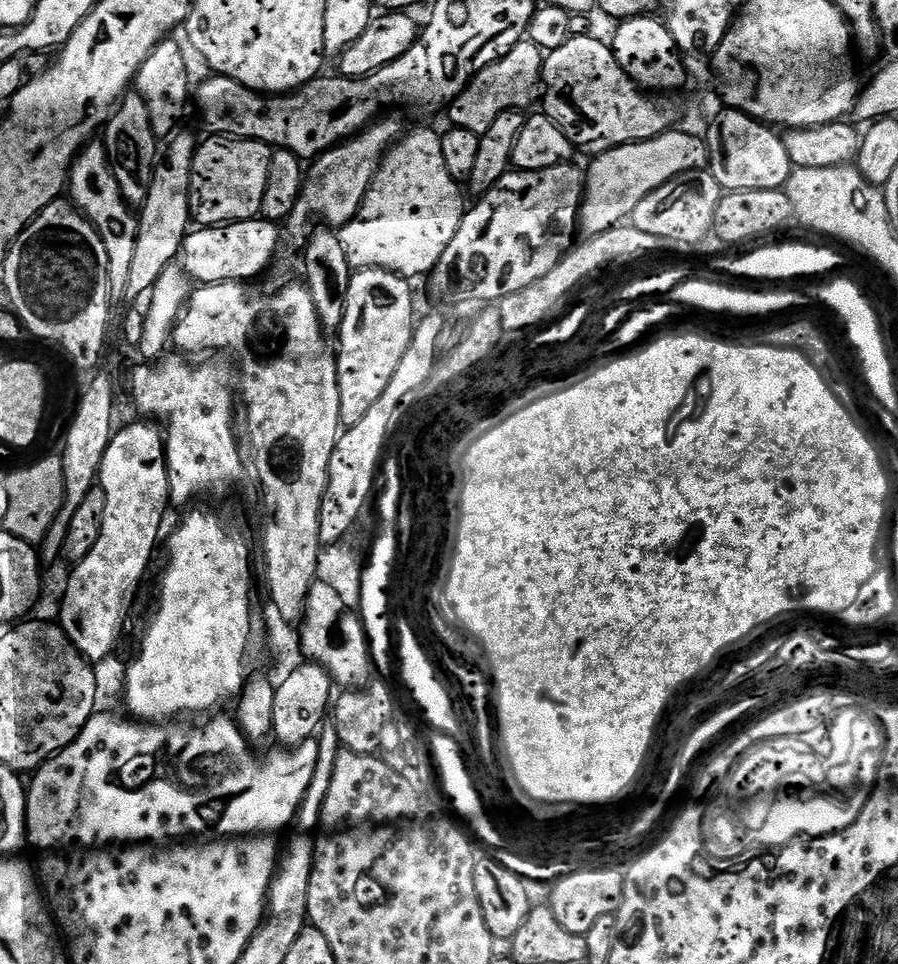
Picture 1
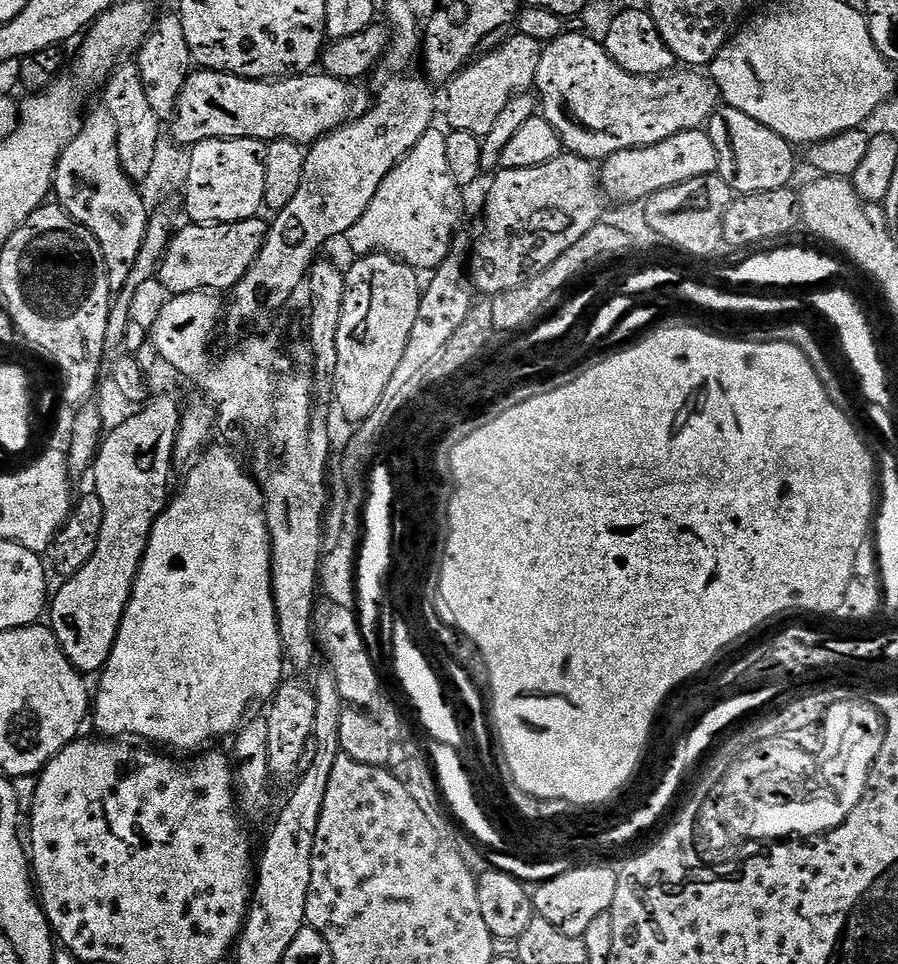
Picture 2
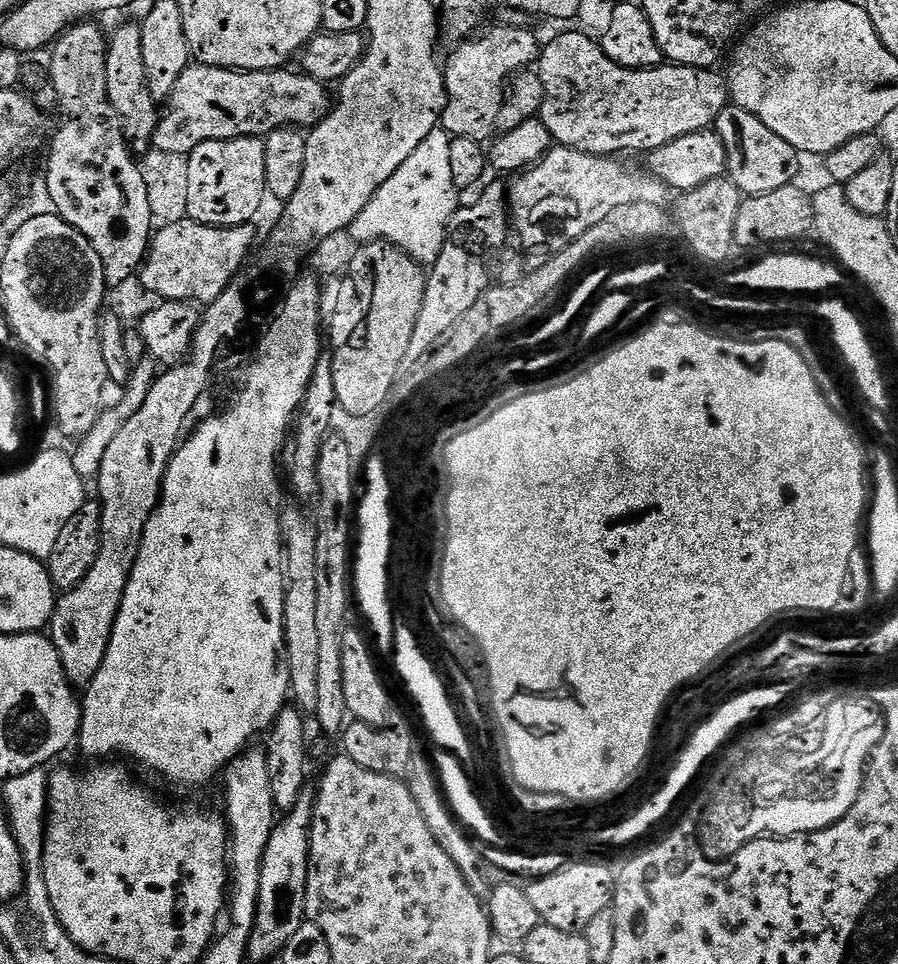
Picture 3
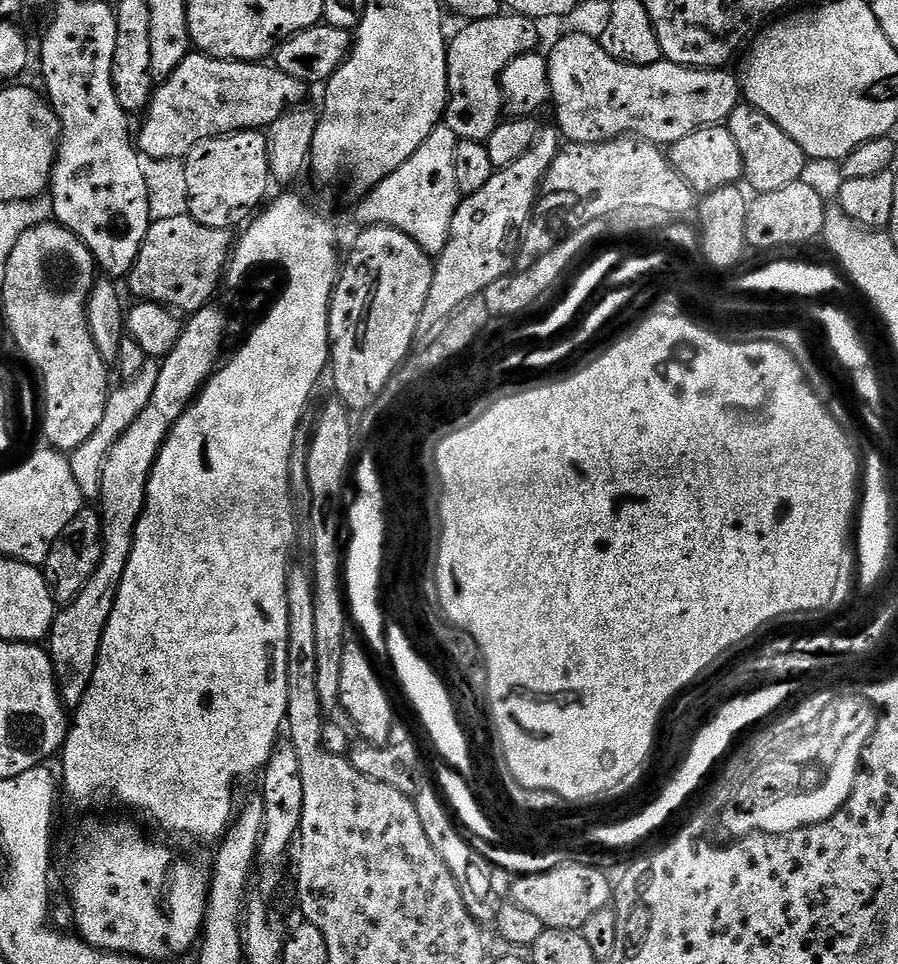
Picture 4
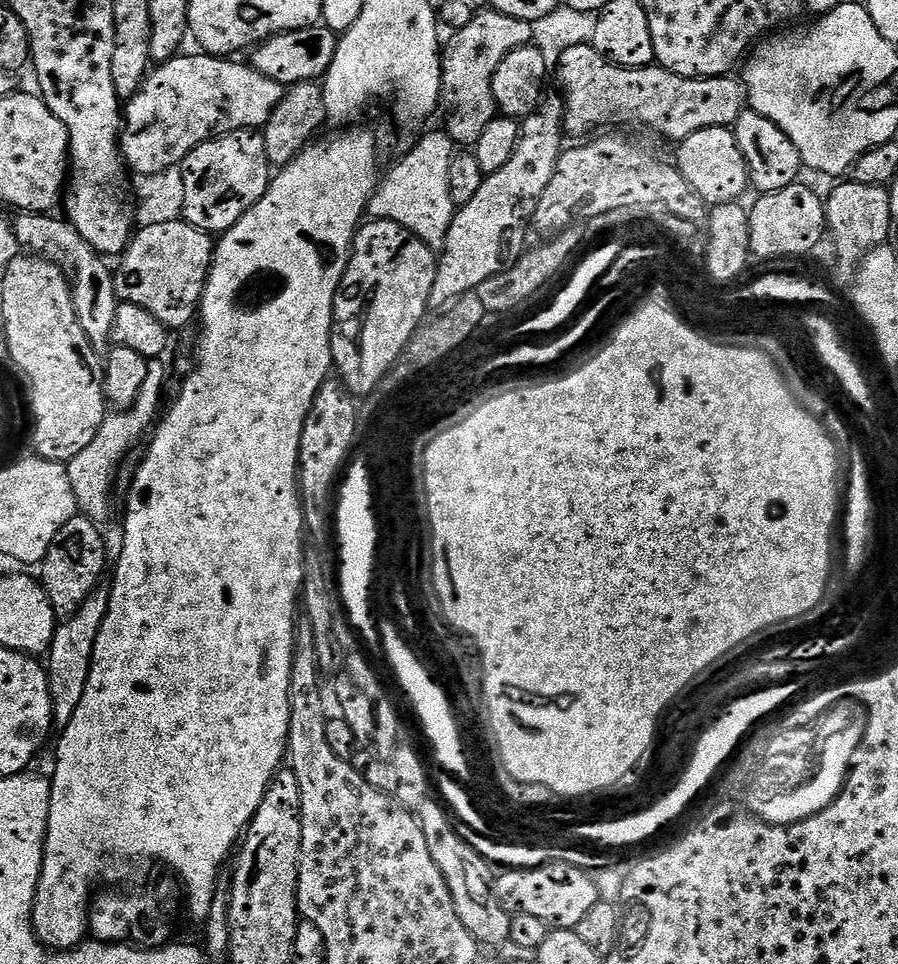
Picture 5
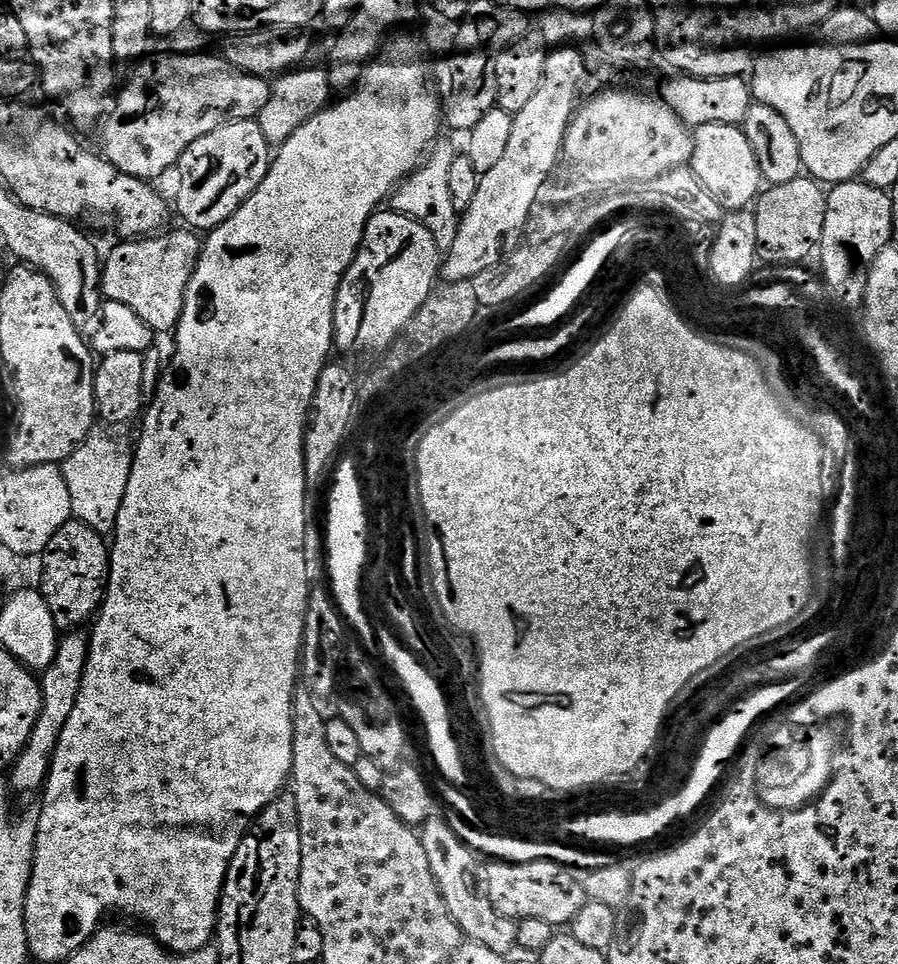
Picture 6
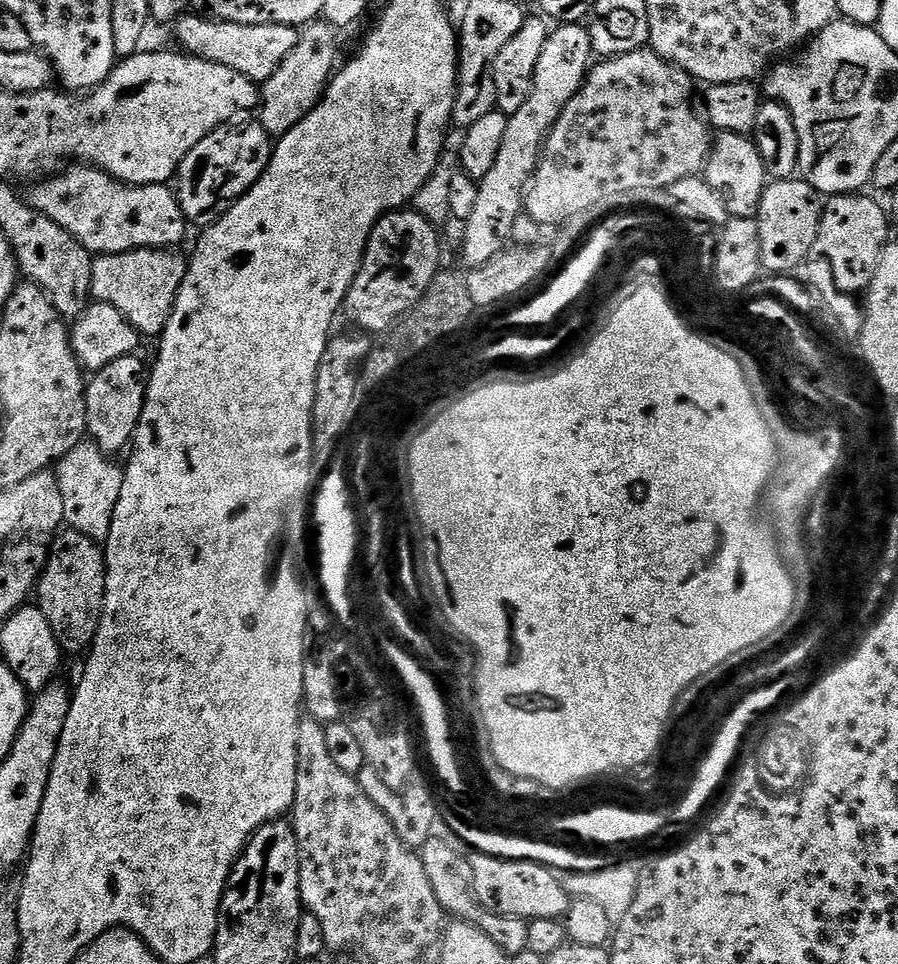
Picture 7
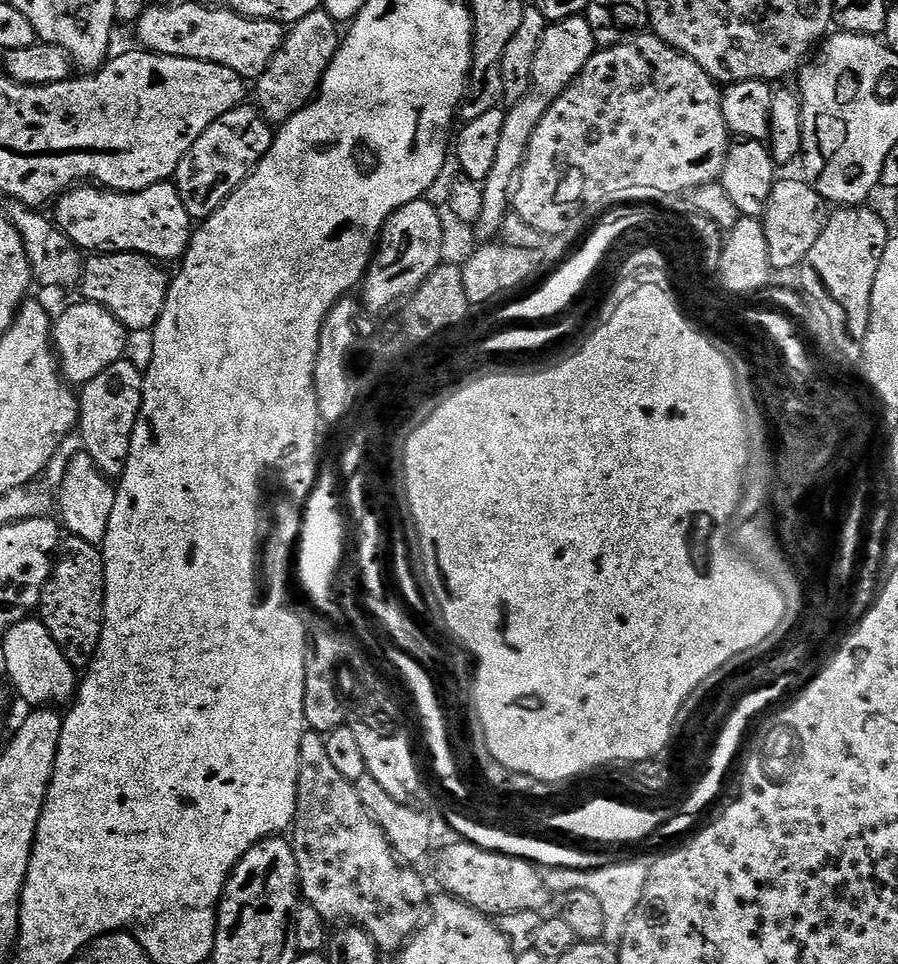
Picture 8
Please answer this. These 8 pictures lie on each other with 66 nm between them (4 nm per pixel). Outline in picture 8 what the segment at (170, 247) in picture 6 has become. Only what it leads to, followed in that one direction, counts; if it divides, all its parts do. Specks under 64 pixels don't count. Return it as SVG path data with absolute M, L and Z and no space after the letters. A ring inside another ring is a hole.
M137 252L92 254L84 260L84 271L80 274L78 288L79 291L84 291L83 299L87 303L97 304L106 310L110 310L110 314L114 314L114 318L118 318L118 322L122 322L122 326L127 328L129 333L152 331L162 314L162 310L166 306L168 285L170 283L169 273L164 273L160 268L163 267L157 261L150 260L147 256L143 256Z

